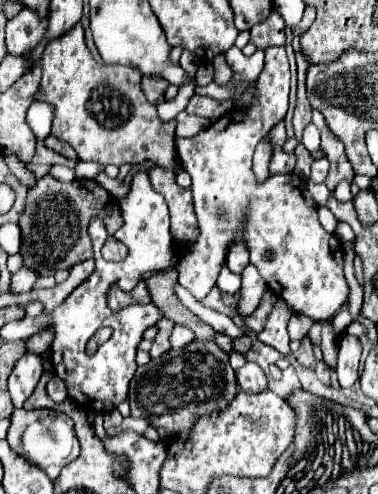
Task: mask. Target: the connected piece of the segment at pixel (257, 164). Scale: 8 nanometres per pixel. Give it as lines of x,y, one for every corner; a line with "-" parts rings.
262,139
255,149
253,155
253,172
259,183
264,182
270,175
269,162
272,152
272,146
266,139

